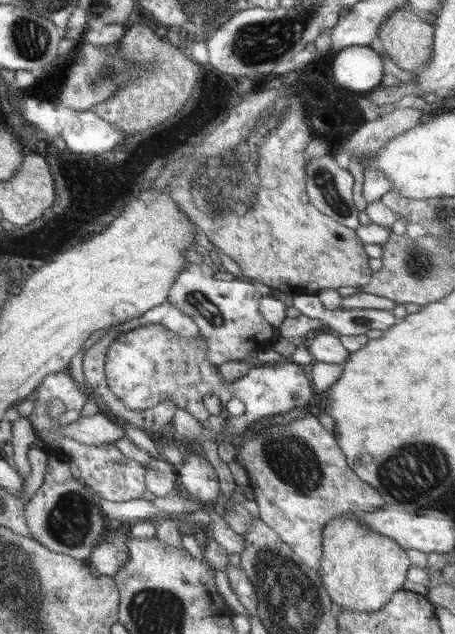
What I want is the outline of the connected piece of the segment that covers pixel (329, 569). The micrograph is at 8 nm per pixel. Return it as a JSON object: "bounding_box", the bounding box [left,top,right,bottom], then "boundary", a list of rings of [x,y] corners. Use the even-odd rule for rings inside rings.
{"bounding_box":[318,512,410,612],"boundary":[[[347,512],[327,524],[322,537],[322,564],[318,575],[331,600],[353,612],[379,612],[403,589],[410,561],[403,548],[383,534],[359,524],[359,512]]]}

